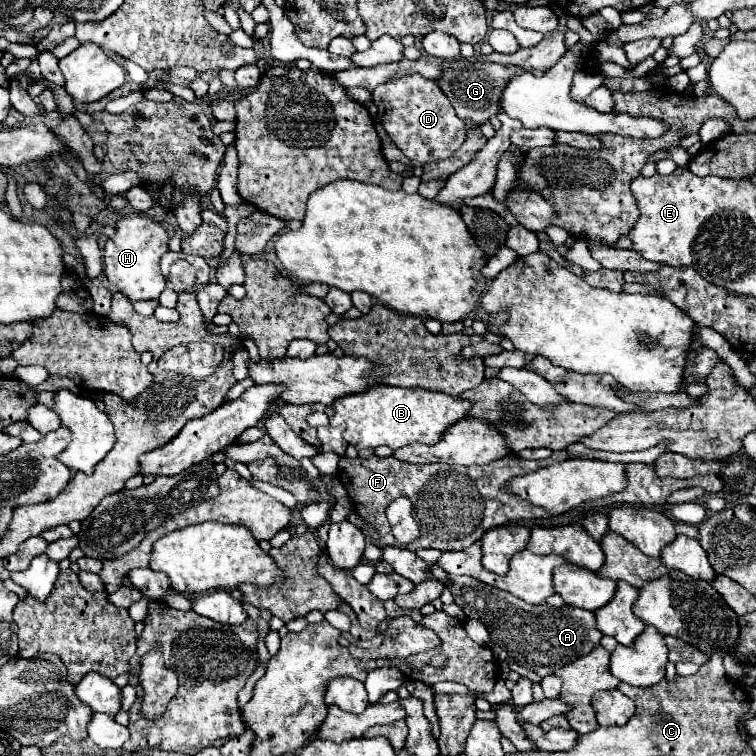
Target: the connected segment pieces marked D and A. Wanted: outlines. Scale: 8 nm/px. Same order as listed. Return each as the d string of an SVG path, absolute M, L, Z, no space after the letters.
M423 75L395 77L373 91L373 103L377 105L377 117L391 141L403 151L403 155L415 163L433 163L451 157L465 141L465 123L449 107L447 97L435 81Z
M433 565L433 573L439 579L451 579L451 593L465 615L469 619L481 621L489 629L493 643L505 649L511 661L535 671L539 677L545 677L555 669L591 653L603 637L595 625L593 611L571 605L563 605L559 609L549 607L547 603L529 605L511 593L489 587L473 577L449 577L439 565Z

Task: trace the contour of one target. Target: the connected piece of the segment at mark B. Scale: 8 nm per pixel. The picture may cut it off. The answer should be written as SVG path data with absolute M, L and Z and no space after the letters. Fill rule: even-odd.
M377 385L361 395L345 395L345 399L337 399L337 403L331 403L325 413L329 415L331 425L345 425L343 439L357 449L375 449L379 445L399 449L411 443L437 443L447 427L465 417L469 407L469 401L445 393Z

